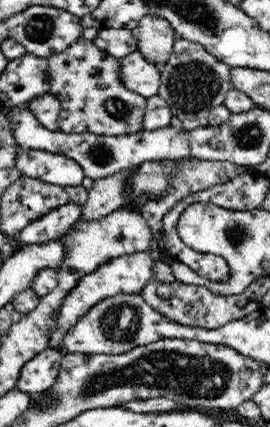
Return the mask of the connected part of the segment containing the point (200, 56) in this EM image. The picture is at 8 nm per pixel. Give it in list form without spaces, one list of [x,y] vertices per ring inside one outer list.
[[[180,39],[173,45],[173,54],[161,70],[158,94],[165,99],[173,117],[168,128],[191,131],[197,127],[207,127],[209,113],[213,107],[224,102],[227,91],[233,88],[229,66],[207,54],[201,44]]]

